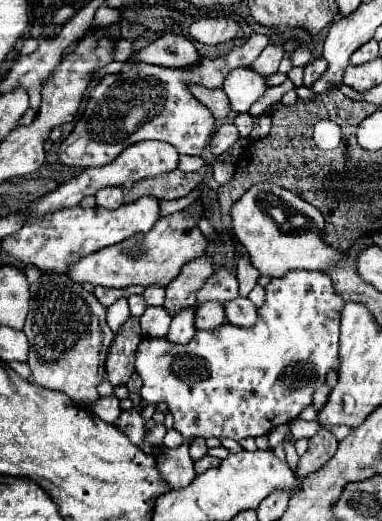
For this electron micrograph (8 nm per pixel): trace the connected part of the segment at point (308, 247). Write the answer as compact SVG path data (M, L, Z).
M271 182L253 184L237 202L233 202L231 226L235 238L239 238L251 254L251 260L255 258L255 268L267 276L283 276L289 270L327 272L329 266L343 258L343 252L327 246L319 236L325 228L323 214L297 194Z

